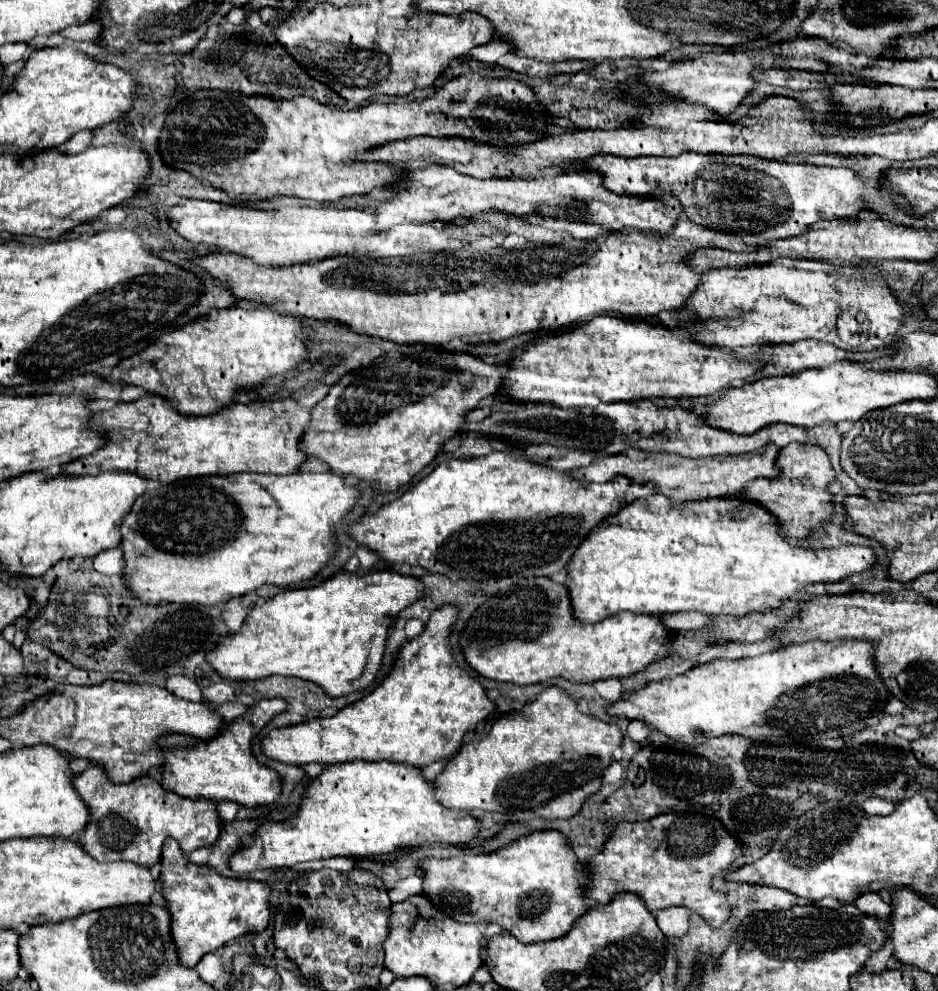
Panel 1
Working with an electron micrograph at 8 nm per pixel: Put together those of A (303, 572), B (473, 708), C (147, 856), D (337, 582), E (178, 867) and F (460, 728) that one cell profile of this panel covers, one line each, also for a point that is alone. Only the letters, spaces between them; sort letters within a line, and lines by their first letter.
A
B F
C
D
E

